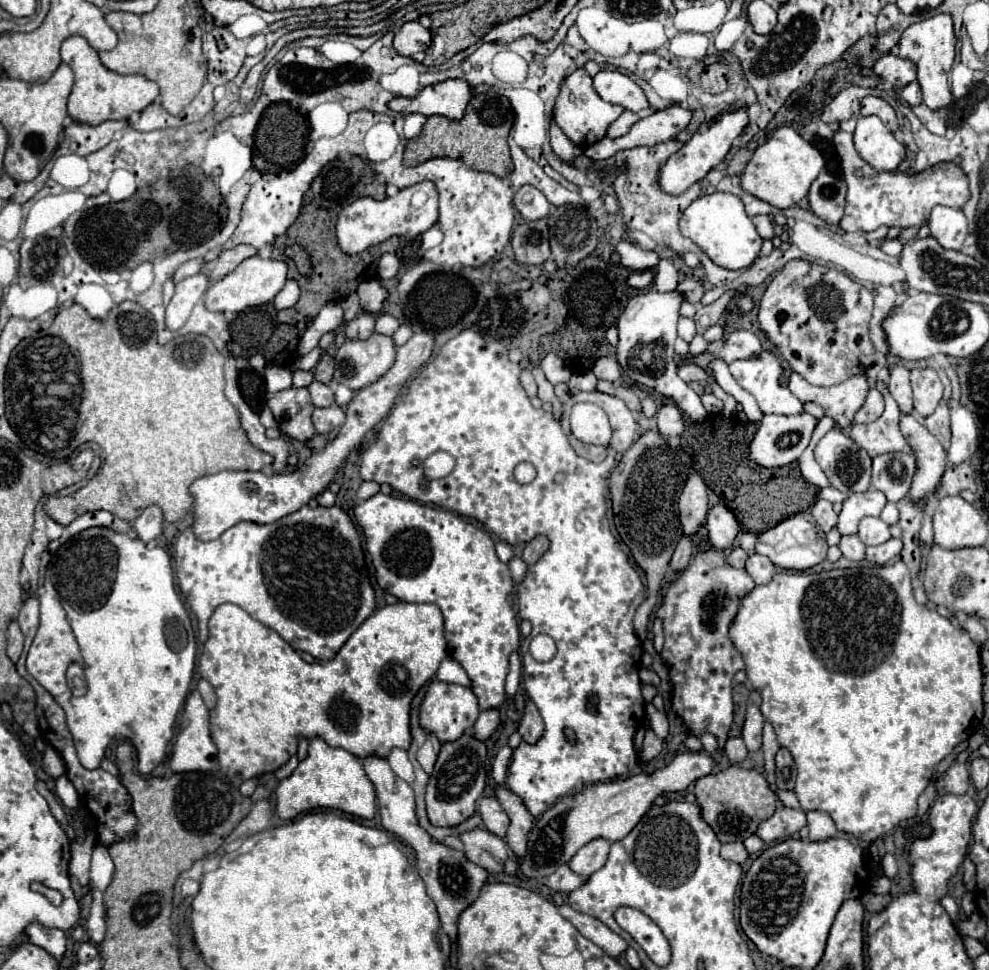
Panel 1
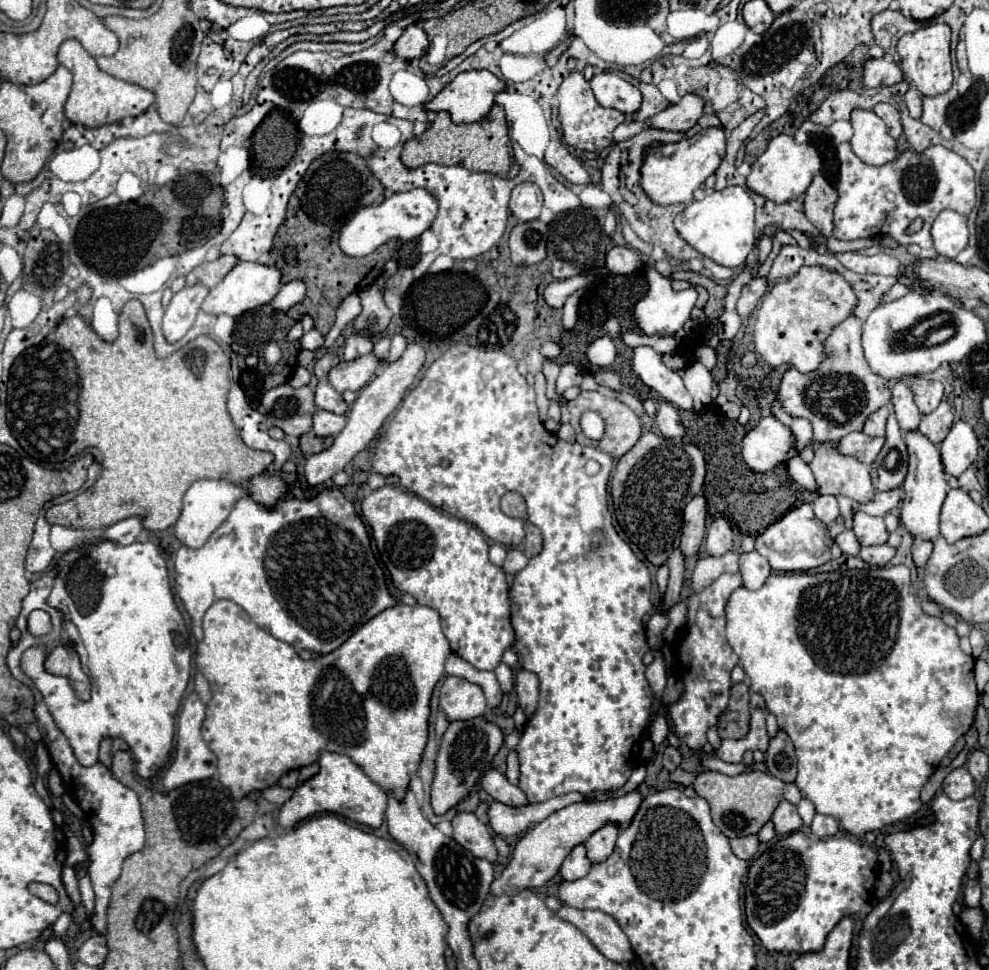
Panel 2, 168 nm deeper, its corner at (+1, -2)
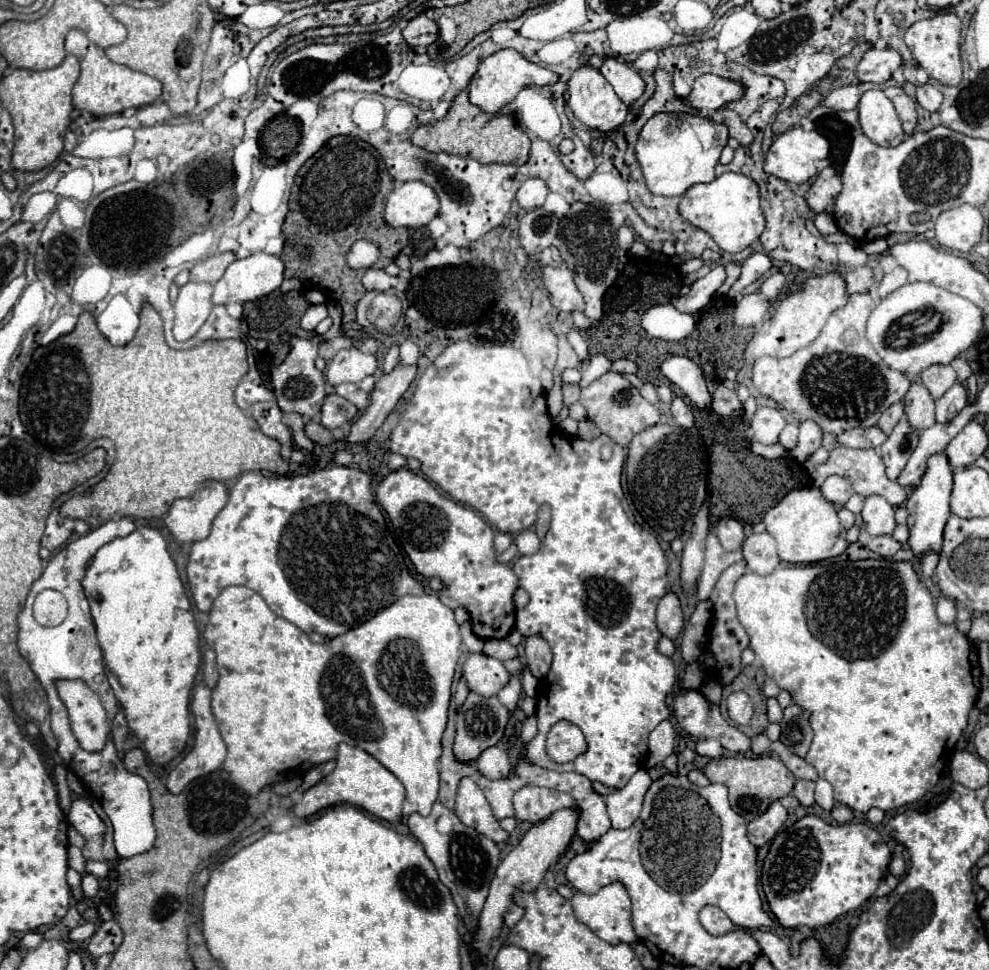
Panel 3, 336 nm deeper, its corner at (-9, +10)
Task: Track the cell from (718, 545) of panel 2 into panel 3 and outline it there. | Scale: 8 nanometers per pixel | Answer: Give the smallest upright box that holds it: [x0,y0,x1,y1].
[715,516,743,550]

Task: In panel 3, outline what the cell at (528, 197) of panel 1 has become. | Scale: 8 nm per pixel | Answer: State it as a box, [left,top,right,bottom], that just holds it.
[515,178,549,210]

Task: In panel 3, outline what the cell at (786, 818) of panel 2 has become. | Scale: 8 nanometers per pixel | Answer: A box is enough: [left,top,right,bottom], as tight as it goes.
[793,780,815,808]

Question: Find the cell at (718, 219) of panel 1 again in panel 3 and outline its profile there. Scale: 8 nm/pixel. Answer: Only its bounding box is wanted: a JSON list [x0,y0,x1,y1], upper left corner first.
[679,172,765,252]

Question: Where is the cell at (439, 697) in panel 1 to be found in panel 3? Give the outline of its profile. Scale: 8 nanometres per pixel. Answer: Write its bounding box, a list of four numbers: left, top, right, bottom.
[463,654,509,696]

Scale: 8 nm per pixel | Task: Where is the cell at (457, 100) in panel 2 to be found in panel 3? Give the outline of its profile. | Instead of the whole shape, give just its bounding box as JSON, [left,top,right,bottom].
[467,50,557,114]

